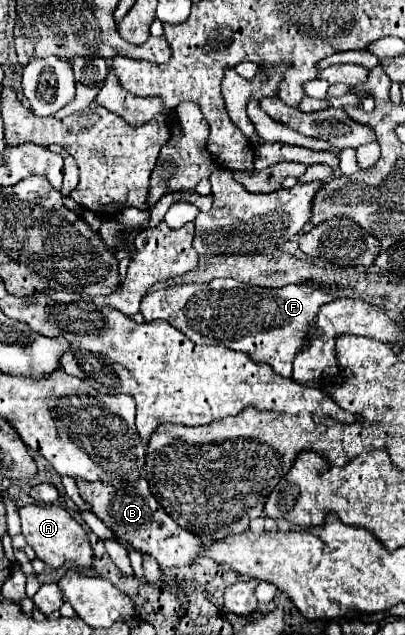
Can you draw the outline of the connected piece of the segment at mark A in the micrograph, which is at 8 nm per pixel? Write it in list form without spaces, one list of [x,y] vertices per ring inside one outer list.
[[[24,505],[18,509],[22,521],[22,535],[26,543],[36,551],[36,557],[42,559],[50,567],[62,565],[78,565],[90,567],[92,565],[92,547],[80,523],[70,517],[70,513],[60,505]]]

